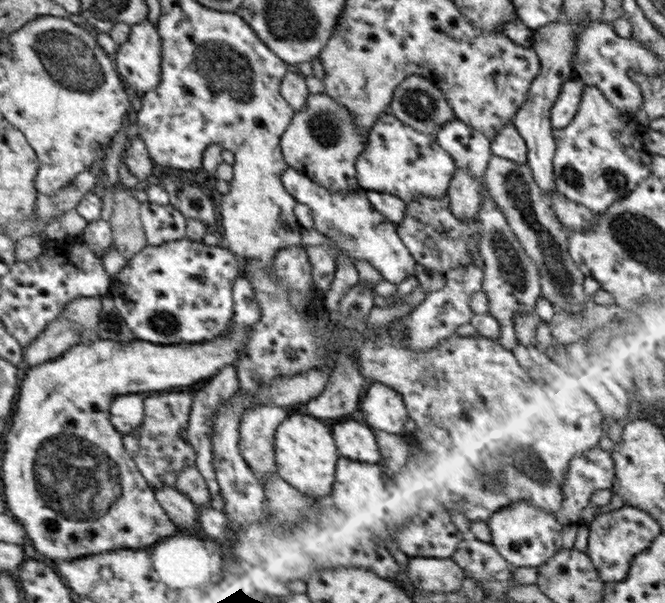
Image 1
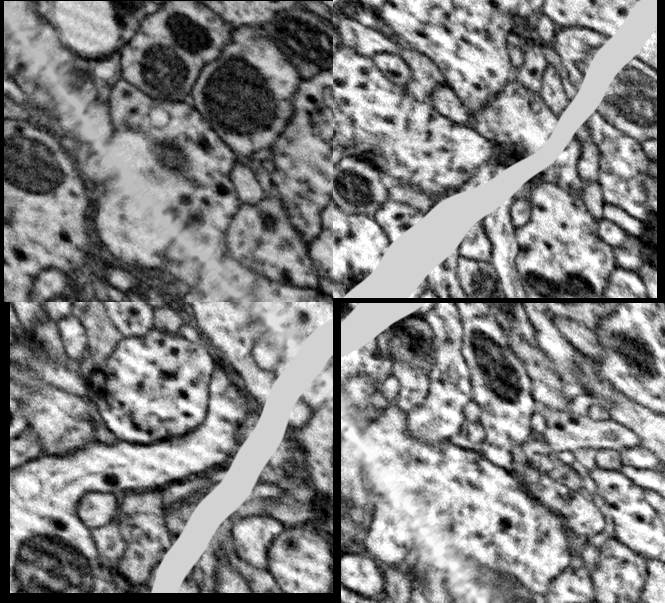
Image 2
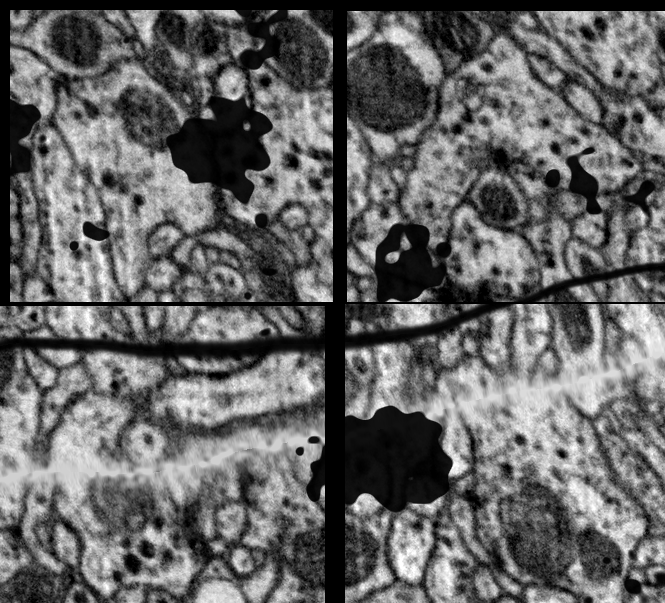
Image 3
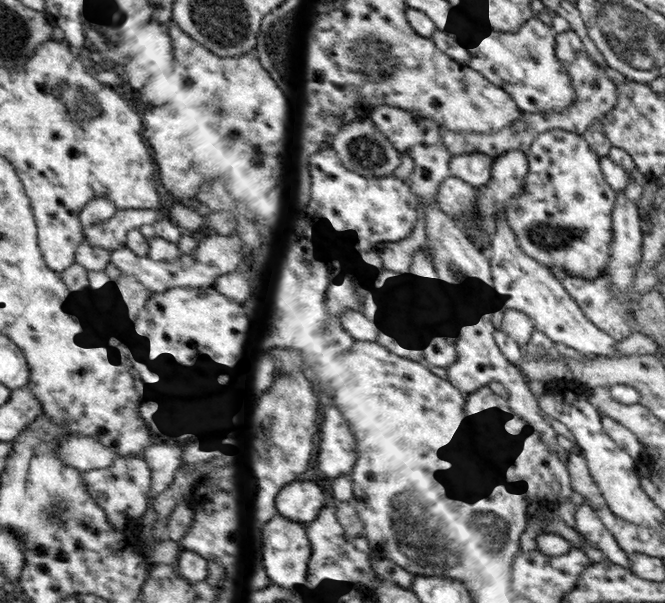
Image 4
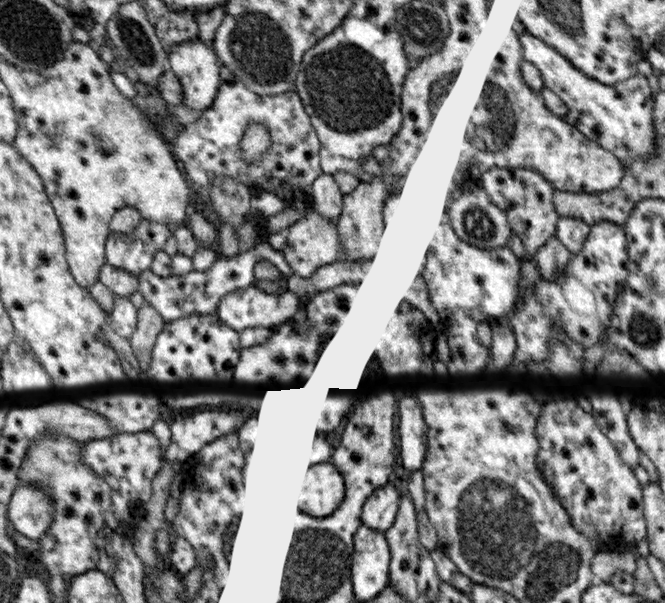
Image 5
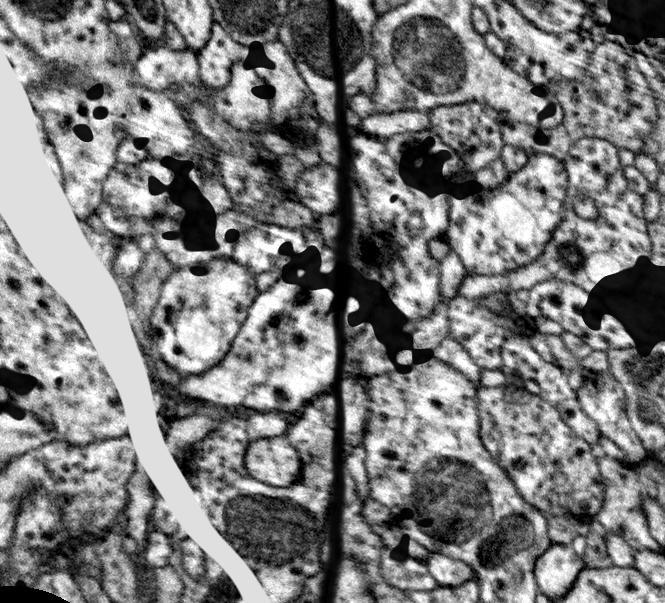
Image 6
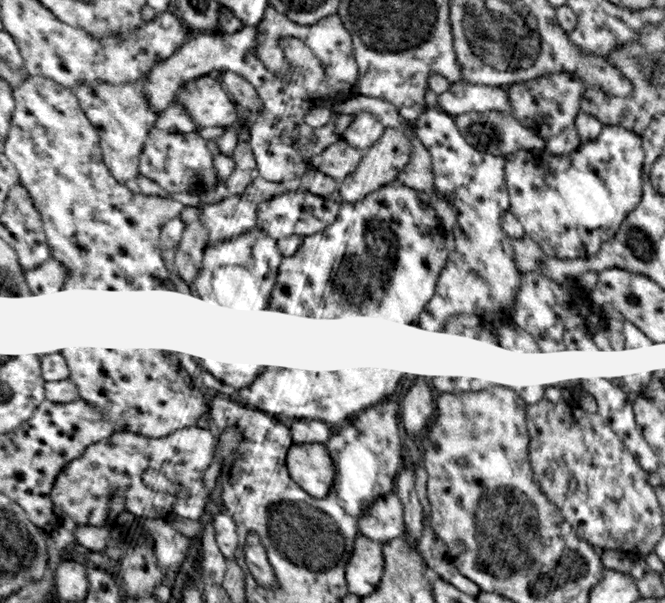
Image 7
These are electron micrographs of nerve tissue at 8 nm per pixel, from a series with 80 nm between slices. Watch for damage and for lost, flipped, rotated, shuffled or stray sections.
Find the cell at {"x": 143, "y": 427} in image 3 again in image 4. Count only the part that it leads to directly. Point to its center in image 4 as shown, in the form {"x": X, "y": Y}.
{"x": 85, "y": 452}

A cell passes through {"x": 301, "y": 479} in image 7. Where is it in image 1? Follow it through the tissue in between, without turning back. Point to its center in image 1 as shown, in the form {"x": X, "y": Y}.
{"x": 306, "y": 455}

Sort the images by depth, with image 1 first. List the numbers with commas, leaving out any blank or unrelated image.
1, 2, 3, 4, 5, 6, 7

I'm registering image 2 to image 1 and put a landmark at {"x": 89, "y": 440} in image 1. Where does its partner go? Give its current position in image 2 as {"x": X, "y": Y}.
{"x": 64, "y": 537}

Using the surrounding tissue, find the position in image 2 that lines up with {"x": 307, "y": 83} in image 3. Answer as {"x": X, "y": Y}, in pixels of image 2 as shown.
{"x": 172, "y": 101}

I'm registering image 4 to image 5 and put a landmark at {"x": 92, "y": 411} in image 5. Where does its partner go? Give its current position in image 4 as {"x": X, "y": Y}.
{"x": 74, "y": 440}

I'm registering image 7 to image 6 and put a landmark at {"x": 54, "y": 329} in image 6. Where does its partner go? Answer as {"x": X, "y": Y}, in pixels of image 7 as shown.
{"x": 139, "y": 268}

